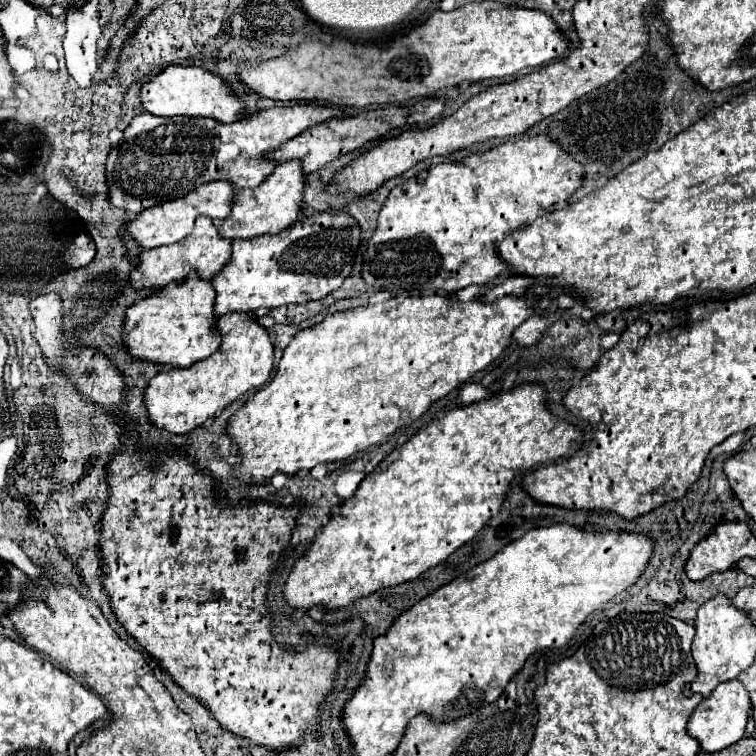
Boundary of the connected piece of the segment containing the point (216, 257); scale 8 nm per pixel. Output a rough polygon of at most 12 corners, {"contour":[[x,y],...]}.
{"contour":[[209,217],[183,241],[141,251],[129,275],[137,291],[209,281],[231,257],[231,241]]}

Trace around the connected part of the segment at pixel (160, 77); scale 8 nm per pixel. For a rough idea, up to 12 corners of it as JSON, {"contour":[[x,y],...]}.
{"contour":[[169,65],[141,87],[159,117],[233,123],[245,103],[219,75]]}

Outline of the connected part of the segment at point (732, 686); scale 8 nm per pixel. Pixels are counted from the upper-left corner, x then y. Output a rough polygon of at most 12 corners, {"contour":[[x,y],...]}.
{"contour":[[737,681],[719,683],[687,721],[707,753],[745,735],[751,701]]}

